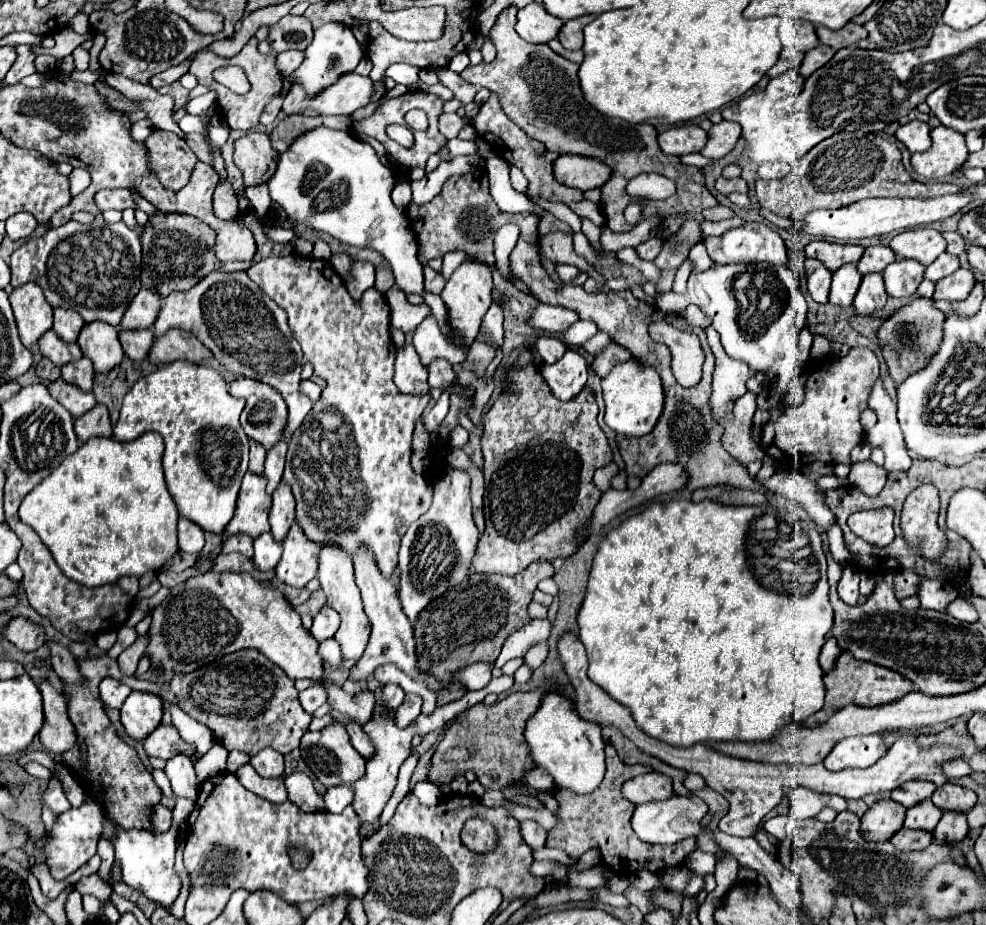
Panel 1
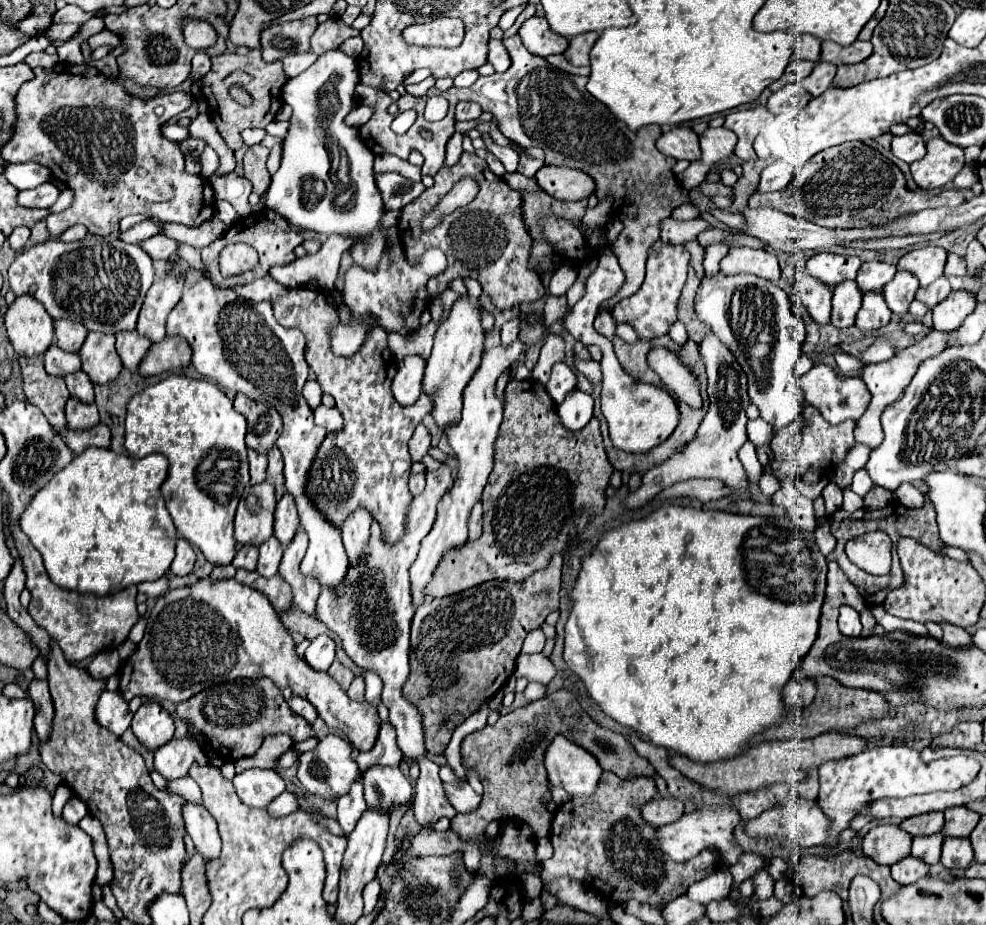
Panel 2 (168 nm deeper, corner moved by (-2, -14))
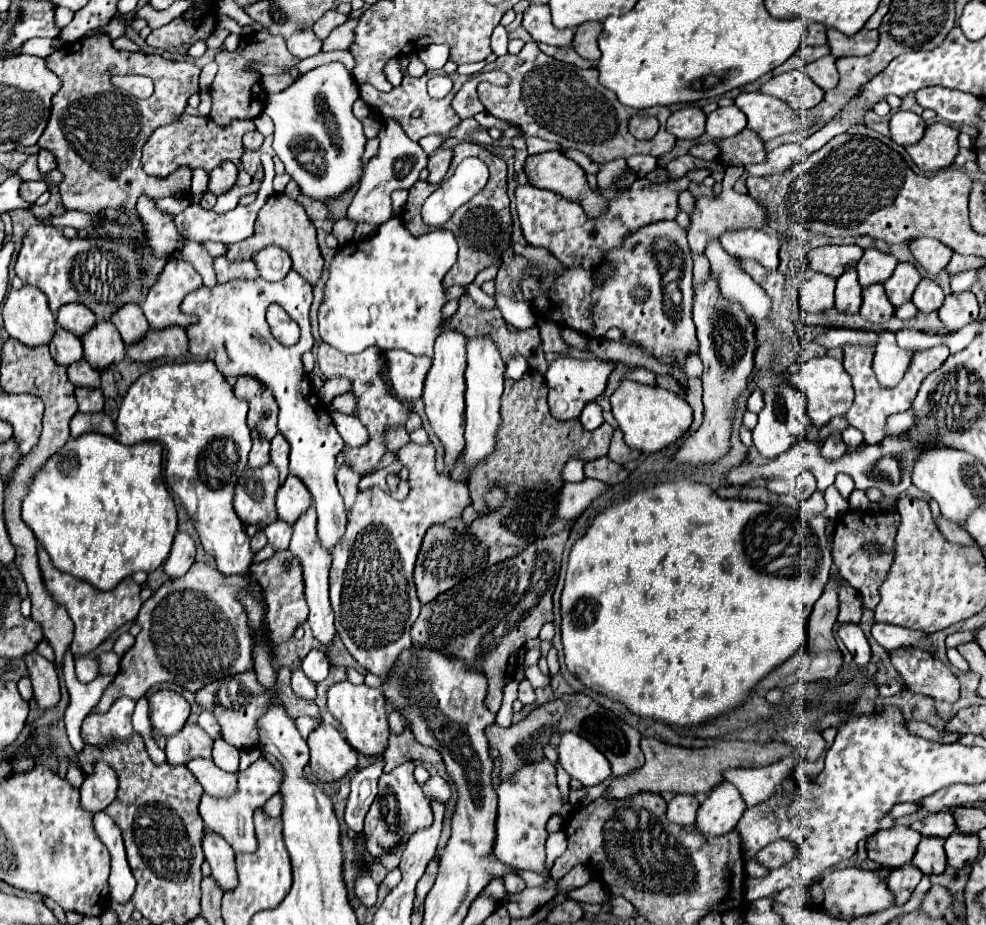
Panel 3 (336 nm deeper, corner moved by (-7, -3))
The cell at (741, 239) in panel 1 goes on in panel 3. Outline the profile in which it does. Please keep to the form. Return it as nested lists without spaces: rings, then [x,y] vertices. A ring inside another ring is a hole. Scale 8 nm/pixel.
[[[744,228],[736,232],[724,232],[720,236],[724,250],[734,258],[750,258],[760,262],[768,270],[778,268],[778,248],[780,240],[772,232]]]

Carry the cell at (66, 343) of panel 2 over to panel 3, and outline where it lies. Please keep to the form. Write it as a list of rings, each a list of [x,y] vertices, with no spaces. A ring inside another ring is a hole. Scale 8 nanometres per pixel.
[[[66,304],[58,312],[58,326],[74,332],[76,336],[84,336],[96,324],[96,316],[84,304]]]

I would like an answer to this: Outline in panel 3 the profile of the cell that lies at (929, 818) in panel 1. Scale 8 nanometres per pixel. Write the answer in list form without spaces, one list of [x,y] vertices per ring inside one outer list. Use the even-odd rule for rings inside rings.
[[[922,838],[912,864],[920,868],[922,874],[942,874],[946,870],[946,854],[942,838]]]

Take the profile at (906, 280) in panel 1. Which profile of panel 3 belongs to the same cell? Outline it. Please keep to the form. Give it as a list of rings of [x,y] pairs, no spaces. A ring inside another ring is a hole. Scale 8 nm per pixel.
[[[900,262],[894,270],[894,274],[888,278],[888,282],[884,282],[884,288],[886,288],[886,296],[888,300],[898,300],[898,302],[892,302],[894,306],[900,306],[904,302],[908,302],[912,298],[912,292],[914,288],[918,286],[920,282],[920,274],[918,270],[908,264],[908,262]]]

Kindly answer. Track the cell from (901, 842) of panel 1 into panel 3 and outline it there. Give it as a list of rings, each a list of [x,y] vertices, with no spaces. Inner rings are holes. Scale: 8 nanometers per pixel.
[[[904,864],[902,868],[894,868],[890,872],[886,884],[888,884],[890,892],[894,894],[896,906],[904,906],[910,900],[910,894],[918,886],[920,878],[922,878],[922,872],[912,864]]]

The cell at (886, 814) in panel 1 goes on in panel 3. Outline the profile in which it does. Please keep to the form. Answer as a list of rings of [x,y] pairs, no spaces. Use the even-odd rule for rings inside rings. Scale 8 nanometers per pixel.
[[[894,826],[890,830],[880,830],[866,840],[868,858],[886,868],[900,868],[908,864],[916,852],[922,838],[906,826]]]

